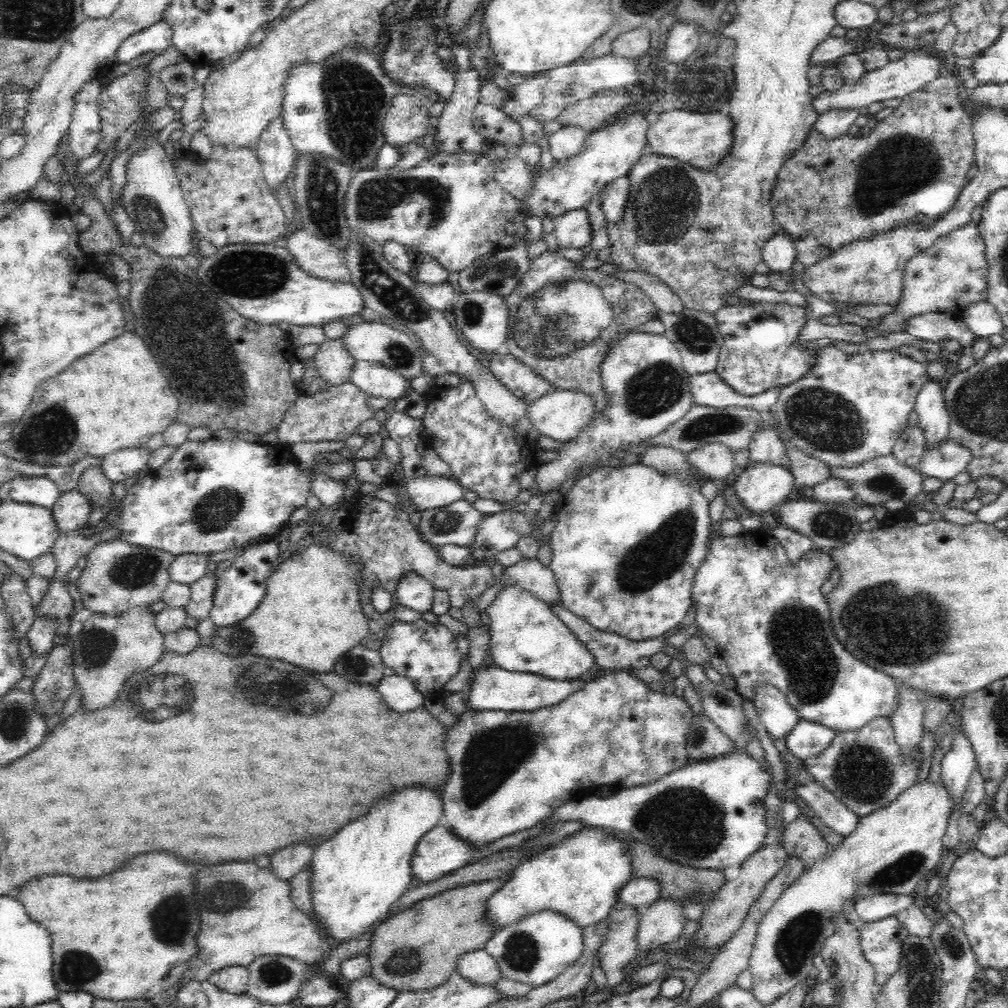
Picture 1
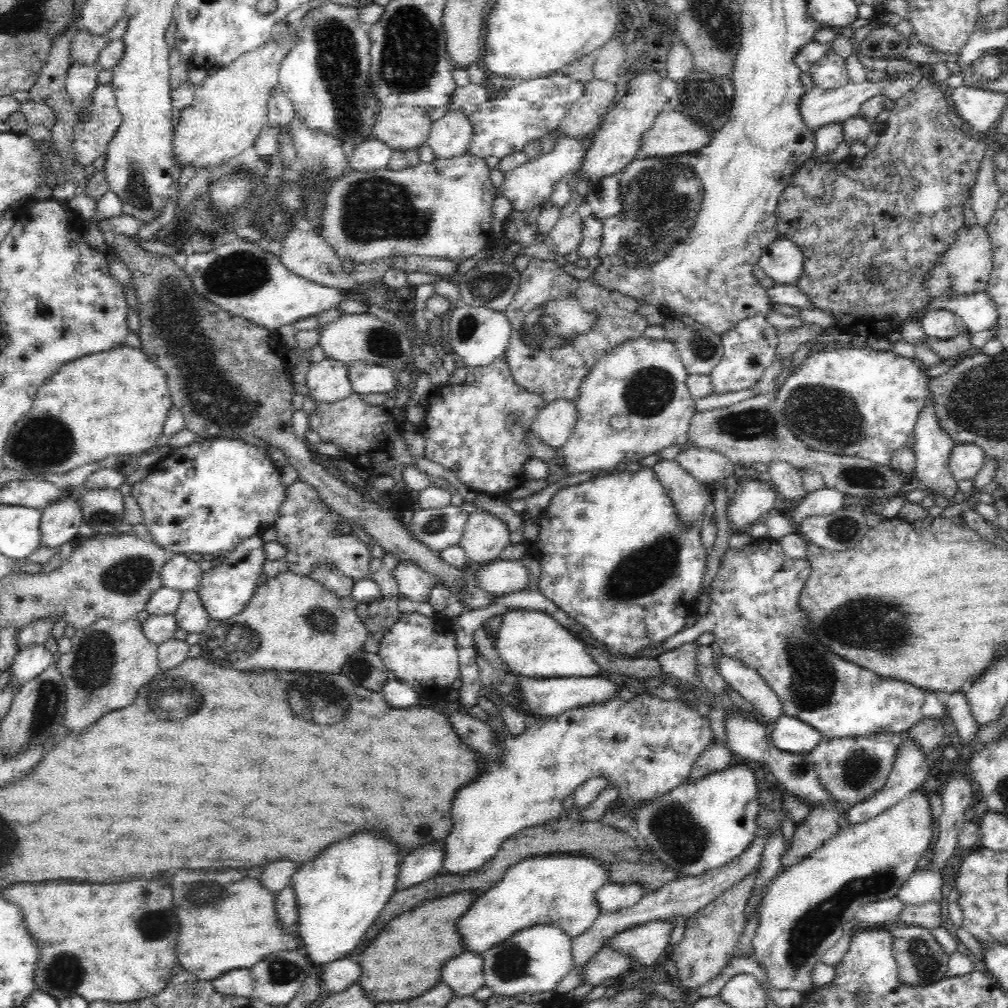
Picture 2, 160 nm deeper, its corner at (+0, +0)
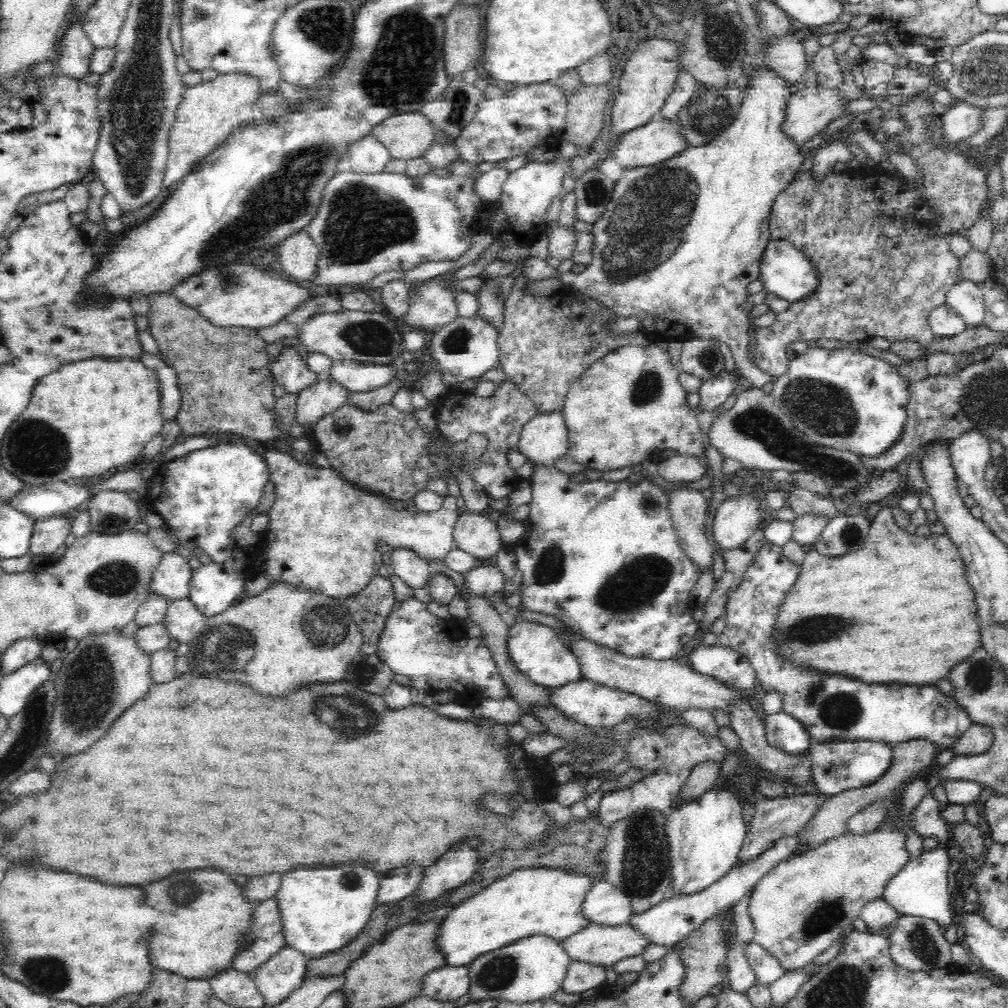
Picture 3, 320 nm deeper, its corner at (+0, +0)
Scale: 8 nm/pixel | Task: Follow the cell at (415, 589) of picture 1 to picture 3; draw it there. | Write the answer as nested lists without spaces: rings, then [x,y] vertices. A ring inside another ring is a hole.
[[[408,548],[393,550],[390,554],[392,564],[390,568],[402,578],[410,588],[426,586],[432,574],[433,567],[428,561]]]

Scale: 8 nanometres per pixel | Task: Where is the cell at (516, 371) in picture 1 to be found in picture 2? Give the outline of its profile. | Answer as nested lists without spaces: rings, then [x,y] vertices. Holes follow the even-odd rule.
[[[504,356],[498,357],[491,365],[481,366],[473,370],[473,383],[459,383],[458,386],[440,386],[440,390],[429,396],[427,404],[428,415],[424,424],[426,432],[425,458],[454,472],[456,477],[477,492],[488,492],[490,495],[508,494],[526,481],[523,474],[524,466],[533,457],[534,449],[526,441],[526,433],[537,413],[544,408],[545,401],[534,393],[530,393],[512,380],[508,363]]]

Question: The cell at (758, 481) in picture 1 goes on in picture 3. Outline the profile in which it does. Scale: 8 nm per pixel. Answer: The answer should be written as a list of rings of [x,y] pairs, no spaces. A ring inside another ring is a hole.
[[[737,493],[715,510],[712,520],[714,540],[723,551],[742,549],[761,525],[760,504],[750,494]]]

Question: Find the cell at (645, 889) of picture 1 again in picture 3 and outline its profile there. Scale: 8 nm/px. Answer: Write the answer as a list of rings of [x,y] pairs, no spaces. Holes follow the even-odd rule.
[[[604,878],[595,880],[582,904],[584,919],[606,927],[622,926],[633,916],[630,898]]]

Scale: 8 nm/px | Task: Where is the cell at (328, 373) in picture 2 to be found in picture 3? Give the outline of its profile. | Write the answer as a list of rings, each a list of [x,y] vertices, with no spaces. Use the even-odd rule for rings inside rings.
[[[323,375],[316,384],[297,394],[296,422],[312,433],[324,416],[332,415],[347,402],[348,394],[344,387]]]

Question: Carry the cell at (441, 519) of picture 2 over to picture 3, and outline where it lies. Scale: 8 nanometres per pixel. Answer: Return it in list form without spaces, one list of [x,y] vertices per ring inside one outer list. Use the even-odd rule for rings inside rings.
[[[268,450],[268,452],[262,456],[266,456],[265,464],[267,465],[269,473],[268,481],[272,482],[273,485],[274,468],[278,470],[278,476],[280,476],[280,488],[282,488],[282,492],[275,492],[276,497],[274,504],[270,508],[270,511],[267,512],[267,514],[269,514],[269,524],[268,527],[260,534],[262,540],[260,544],[263,544],[264,548],[262,548],[262,552],[260,552],[259,556],[250,557],[248,564],[250,566],[255,566],[257,573],[260,572],[267,575],[271,585],[275,585],[277,582],[284,582],[289,585],[298,586],[300,589],[307,589],[308,591],[317,592],[344,602],[346,599],[350,599],[361,590],[364,590],[366,586],[368,586],[368,583],[372,580],[372,577],[378,575],[378,569],[383,564],[381,554],[378,552],[377,548],[379,541],[380,543],[384,543],[386,545],[388,544],[389,547],[392,546],[392,548],[396,549],[398,549],[398,546],[406,546],[406,548],[411,549],[424,560],[428,561],[429,564],[435,564],[436,561],[444,563],[446,555],[448,555],[448,552],[450,552],[450,550],[454,547],[452,530],[457,518],[456,511],[442,507],[440,510],[431,513],[416,513],[416,516],[414,516],[412,512],[406,512],[406,510],[398,512],[398,510],[394,510],[394,508],[392,508],[392,505],[388,502],[388,500],[381,500],[376,493],[367,493],[364,489],[356,488],[356,486],[344,480],[341,477],[341,474],[334,471],[332,467],[323,468],[316,467],[315,465],[301,464],[301,462],[298,462],[295,458],[288,456],[288,454],[280,454],[278,458],[274,458],[274,450]]]

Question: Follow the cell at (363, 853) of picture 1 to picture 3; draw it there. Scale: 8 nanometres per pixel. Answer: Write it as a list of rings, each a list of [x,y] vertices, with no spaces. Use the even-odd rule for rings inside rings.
[[[346,864],[340,868],[308,868],[294,870],[282,876],[282,886],[274,896],[282,922],[282,933],[288,948],[294,948],[310,959],[320,959],[347,946],[364,929],[376,908],[379,892],[378,878],[372,870],[360,864]]]

